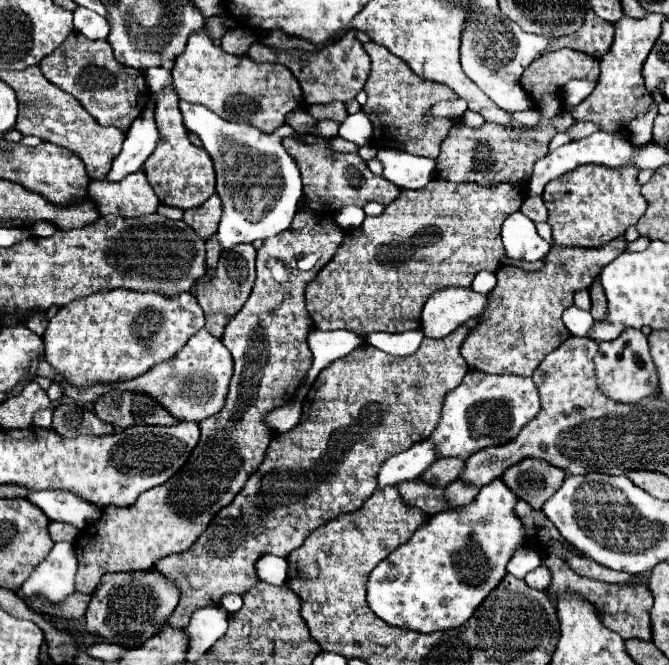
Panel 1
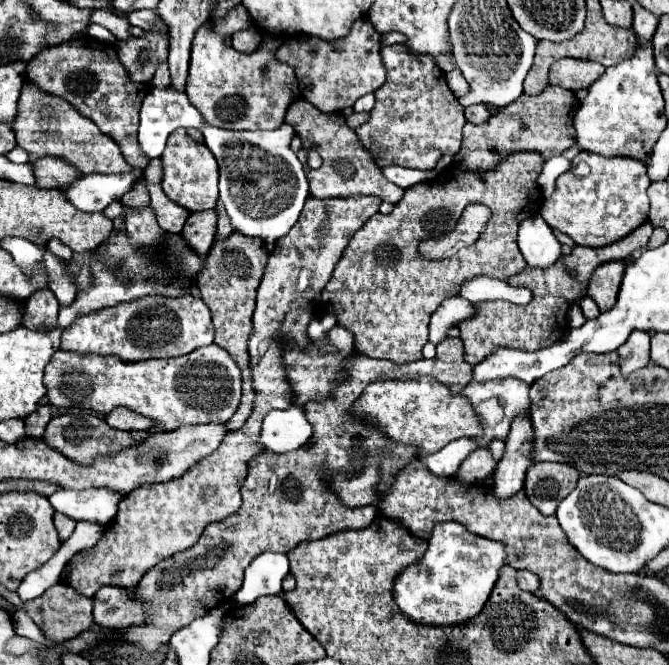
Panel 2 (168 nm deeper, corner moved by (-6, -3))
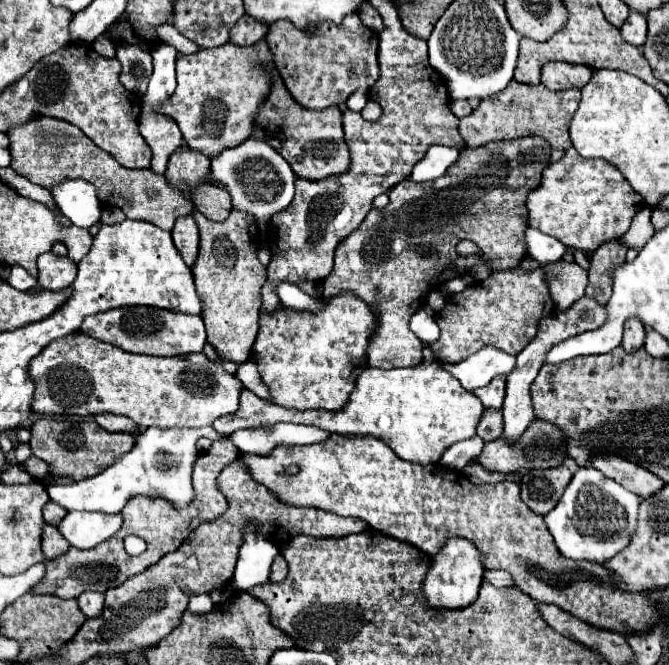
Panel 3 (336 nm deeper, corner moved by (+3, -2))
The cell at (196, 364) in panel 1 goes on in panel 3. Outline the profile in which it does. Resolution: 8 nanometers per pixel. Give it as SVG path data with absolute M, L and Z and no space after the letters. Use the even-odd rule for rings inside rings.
M79 332L67 334L65 338L49 342L29 364L29 378L35 384L35 394L31 402L31 410L37 414L53 416L53 414L75 414L75 416L95 416L101 412L121 414L139 424L139 428L147 426L187 426L201 428L213 424L219 416L235 414L239 410L239 394L241 382L227 374L219 364L211 362L203 352L189 356L173 356L173 358L157 358L157 356L141 356L125 352L113 344L105 344L91 336L83 336Z

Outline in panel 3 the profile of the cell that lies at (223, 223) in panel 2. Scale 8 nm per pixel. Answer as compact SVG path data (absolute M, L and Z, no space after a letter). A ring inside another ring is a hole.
M203 184L193 194L193 206L205 218L223 222L231 212L231 198L227 190L217 188L213 184Z

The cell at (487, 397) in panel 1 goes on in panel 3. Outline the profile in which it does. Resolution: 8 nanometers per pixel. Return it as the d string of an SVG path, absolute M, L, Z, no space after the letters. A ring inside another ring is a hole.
M493 378L493 382L489 382L489 386L483 386L479 390L473 392L485 408L495 408L501 410L503 406L503 398L505 398L505 378Z

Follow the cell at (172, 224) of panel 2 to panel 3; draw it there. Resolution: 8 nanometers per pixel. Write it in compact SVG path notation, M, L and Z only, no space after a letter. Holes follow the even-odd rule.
M33 118L31 122L11 128L7 132L11 140L11 168L41 188L51 190L57 182L81 178L93 182L97 188L97 198L103 206L119 208L131 220L145 220L163 230L173 230L173 224L179 216L187 216L193 212L193 202L187 192L169 186L165 174L155 174L153 170L131 170L123 168L111 154L103 152L87 138L77 126L53 120L53 118ZM149 192L157 192L149 196Z

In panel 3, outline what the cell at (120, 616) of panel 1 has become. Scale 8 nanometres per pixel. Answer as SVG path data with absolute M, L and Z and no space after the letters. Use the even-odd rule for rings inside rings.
M83 592L77 598L77 602L87 618L97 618L103 610L103 594L101 592Z

